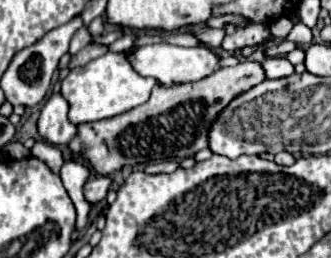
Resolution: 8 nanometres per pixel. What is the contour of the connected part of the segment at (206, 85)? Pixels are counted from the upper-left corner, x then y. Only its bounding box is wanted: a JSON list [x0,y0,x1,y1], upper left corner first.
[69,60,265,176]

